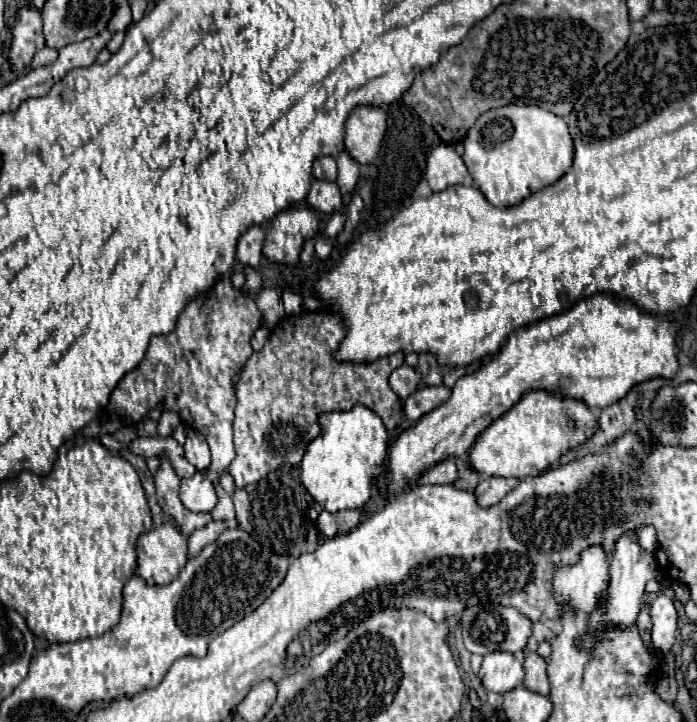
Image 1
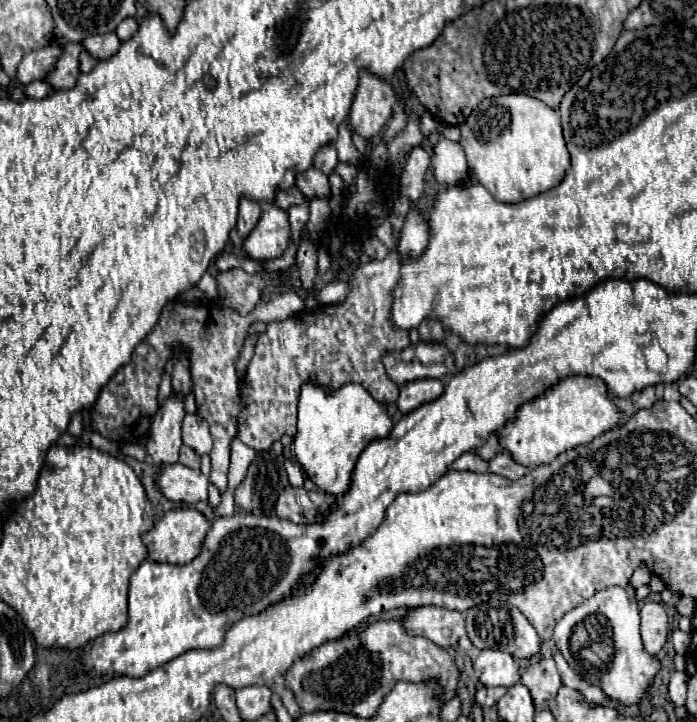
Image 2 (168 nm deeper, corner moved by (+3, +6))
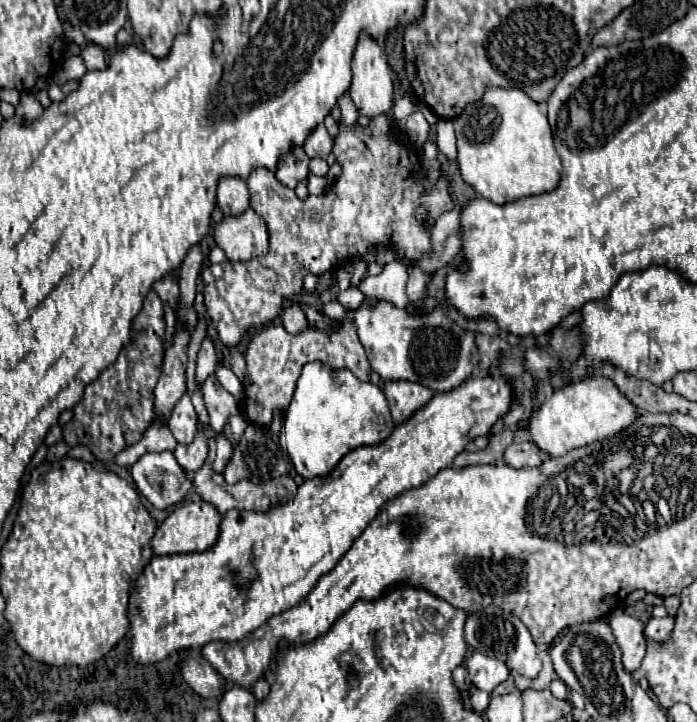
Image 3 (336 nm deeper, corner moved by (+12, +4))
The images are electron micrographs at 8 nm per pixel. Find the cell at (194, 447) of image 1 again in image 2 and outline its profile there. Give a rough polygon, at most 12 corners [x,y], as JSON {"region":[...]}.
{"region":[[197,414],[183,420],[183,444],[197,454],[213,448],[207,422]]}

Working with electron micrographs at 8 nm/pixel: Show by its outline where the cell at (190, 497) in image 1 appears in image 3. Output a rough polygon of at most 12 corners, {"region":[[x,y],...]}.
{"region":[[172,452],[144,454],[130,468],[160,510],[182,502],[192,482]]}

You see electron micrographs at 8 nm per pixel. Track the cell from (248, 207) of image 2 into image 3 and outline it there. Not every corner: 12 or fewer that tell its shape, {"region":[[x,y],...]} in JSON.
{"region":[[220,176],[216,204],[224,216],[250,206],[246,180]]}

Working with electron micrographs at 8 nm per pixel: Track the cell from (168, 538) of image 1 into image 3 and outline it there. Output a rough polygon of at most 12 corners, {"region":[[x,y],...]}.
{"region":[[208,502],[176,506],[152,538],[156,556],[204,552],[222,514]]}

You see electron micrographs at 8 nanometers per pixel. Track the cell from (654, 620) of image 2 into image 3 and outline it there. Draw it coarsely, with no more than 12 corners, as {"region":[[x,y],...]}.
{"region":[[610,612],[610,628],[622,650],[626,672],[640,668],[644,658],[644,624]]}

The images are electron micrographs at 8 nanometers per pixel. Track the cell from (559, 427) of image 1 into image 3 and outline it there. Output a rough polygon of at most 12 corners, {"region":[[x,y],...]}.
{"region":[[606,376],[556,388],[528,432],[550,456],[640,416]]}

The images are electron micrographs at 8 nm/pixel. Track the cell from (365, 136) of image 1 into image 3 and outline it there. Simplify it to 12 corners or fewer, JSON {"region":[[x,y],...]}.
{"region":[[360,32],[350,96],[368,118],[390,112],[382,42]]}

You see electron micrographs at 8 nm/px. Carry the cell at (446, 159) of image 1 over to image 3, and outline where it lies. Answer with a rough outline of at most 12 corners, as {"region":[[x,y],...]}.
{"region":[[438,120],[436,144],[448,160],[456,160],[456,136],[450,120]]}

